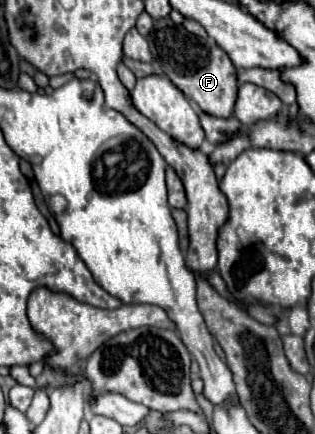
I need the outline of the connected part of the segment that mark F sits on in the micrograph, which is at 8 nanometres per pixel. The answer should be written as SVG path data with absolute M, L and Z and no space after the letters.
M171 17L155 19L153 29L147 37L155 61L163 73L205 113L215 117L231 117L237 99L237 71L227 53L211 39L189 33L183 25L175 25Z

